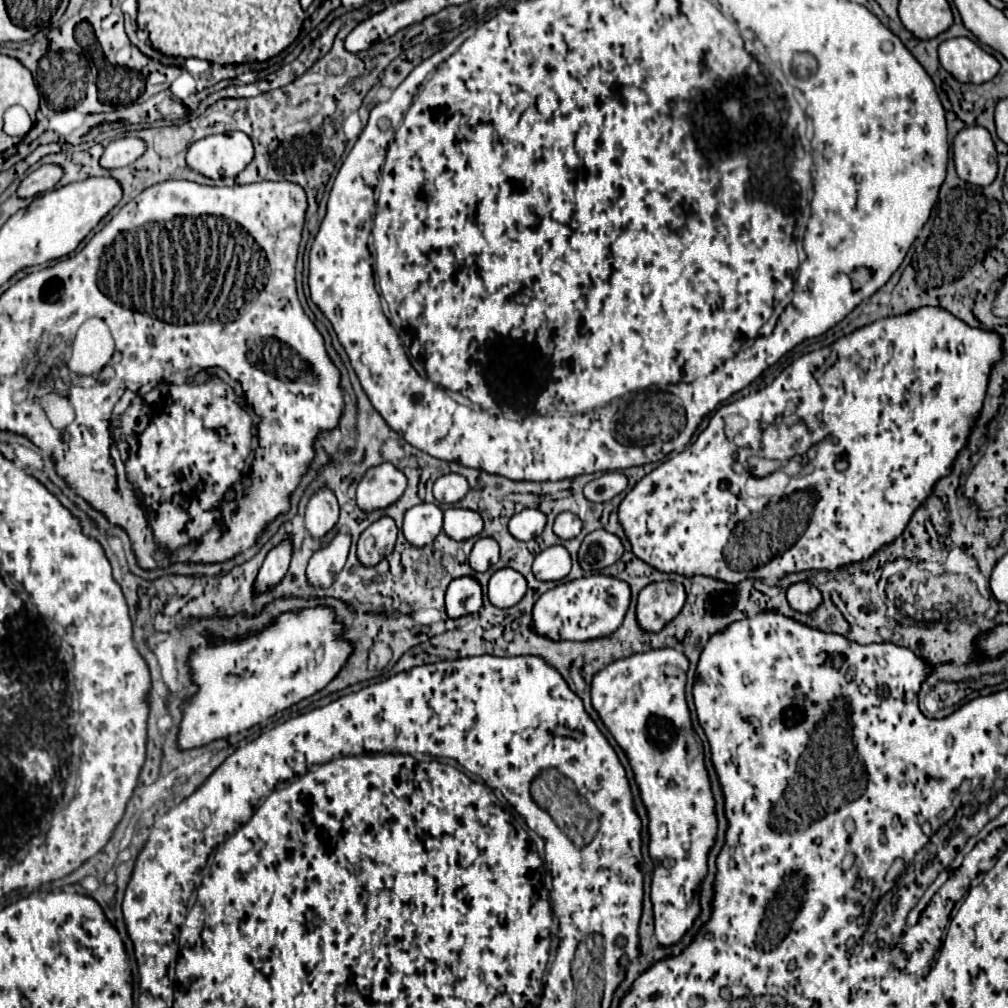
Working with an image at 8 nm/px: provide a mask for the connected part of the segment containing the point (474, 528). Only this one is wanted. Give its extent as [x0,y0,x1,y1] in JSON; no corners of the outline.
[444,507,484,541]

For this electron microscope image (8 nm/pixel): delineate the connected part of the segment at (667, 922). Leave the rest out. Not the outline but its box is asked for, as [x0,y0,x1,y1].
[590,647,716,945]

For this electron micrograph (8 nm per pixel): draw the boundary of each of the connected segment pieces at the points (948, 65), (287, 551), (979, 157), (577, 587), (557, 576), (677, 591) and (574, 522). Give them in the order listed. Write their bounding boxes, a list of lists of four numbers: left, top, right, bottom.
[[938,37,1000,85],[256,539,294,591],[952,127,996,185],[532,575,630,641],[534,545,570,581],[638,581,686,631],[554,511,582,539]]

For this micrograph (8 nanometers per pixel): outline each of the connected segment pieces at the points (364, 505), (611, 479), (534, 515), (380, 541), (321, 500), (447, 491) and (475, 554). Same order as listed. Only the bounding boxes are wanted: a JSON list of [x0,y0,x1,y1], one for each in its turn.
[[358,463,406,511],[584,471,628,503],[508,509,546,541],[358,517,398,565],[306,487,338,537],[434,473,468,503],[468,537,500,571]]

